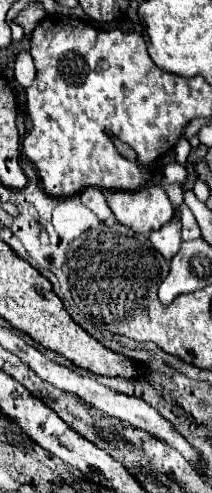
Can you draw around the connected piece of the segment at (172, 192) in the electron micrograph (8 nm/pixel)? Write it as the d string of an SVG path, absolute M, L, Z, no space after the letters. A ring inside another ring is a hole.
M163 184L163 188L165 188L169 200L171 200L175 206L179 206L179 204L183 202L183 190L181 190L179 184Z

